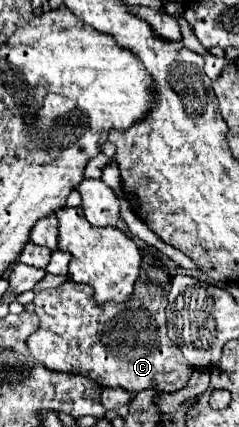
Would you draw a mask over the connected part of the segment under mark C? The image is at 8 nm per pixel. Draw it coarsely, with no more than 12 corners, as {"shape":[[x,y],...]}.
{"shape":[[142,250],[126,304],[66,280],[38,292],[30,356],[104,388],[176,392],[170,280]]}

